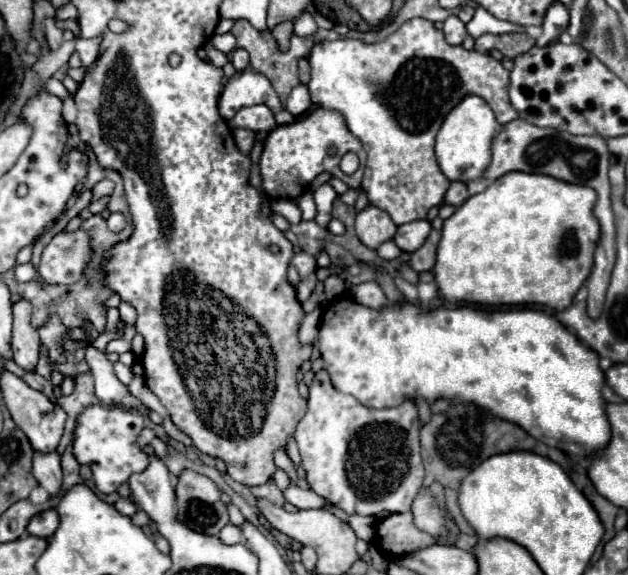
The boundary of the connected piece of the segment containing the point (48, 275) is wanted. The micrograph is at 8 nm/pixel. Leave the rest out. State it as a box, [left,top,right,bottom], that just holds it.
[39,229,93,285]

